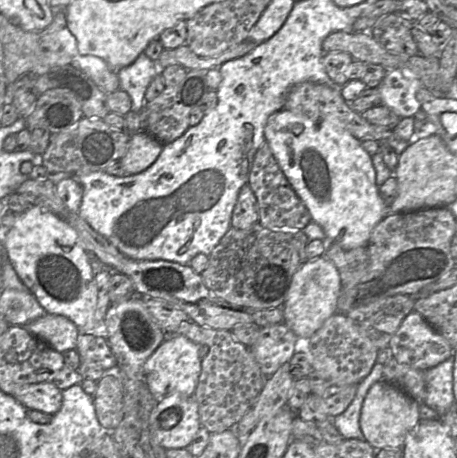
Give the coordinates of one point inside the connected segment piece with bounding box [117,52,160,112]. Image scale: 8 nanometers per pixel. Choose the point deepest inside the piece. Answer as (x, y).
(134, 79)

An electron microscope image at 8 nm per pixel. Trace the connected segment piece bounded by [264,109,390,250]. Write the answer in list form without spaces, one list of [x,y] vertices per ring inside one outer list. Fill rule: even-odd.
[[[285,109],[268,117],[264,139],[291,187],[309,211],[312,221],[323,229],[325,244],[337,243],[345,250],[367,247],[372,229],[390,212],[379,195],[372,159],[361,141],[339,126],[325,121],[314,122],[304,115]],[[296,124],[302,126],[300,134],[290,131],[291,126]]]

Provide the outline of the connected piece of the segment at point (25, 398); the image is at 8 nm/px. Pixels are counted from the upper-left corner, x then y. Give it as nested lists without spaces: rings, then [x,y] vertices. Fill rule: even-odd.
[[[51,382],[24,384],[16,387],[12,395],[27,409],[54,415],[62,406],[62,390]]]

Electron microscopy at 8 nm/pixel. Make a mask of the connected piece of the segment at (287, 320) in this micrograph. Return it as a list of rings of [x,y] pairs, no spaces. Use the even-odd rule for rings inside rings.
[[[325,256],[307,260],[293,275],[282,310],[283,323],[298,338],[310,338],[337,311],[341,279],[334,264]]]

